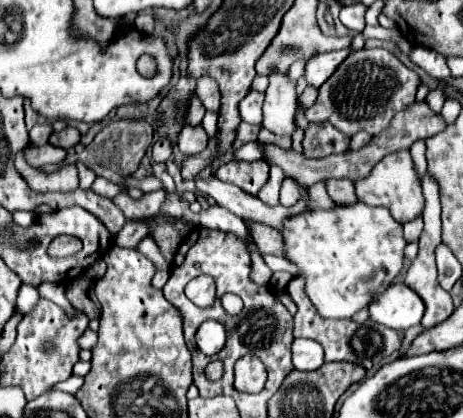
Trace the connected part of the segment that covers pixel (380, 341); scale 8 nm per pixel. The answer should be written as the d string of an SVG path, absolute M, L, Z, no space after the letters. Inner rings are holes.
M299 277L291 279L291 283L287 285L287 291L299 307L299 311L295 315L293 333L319 341L325 349L325 359L329 363L347 361L347 363L355 363L355 365L361 365L367 371L371 371L371 369L377 369L385 359L389 359L401 347L401 337L397 331L391 331L389 327L383 327L379 323L371 323L369 319L365 323L355 323L353 319L323 319L315 311L311 299L307 299L307 293L303 291L303 279L299 279ZM357 325L359 325L359 341L357 341Z

